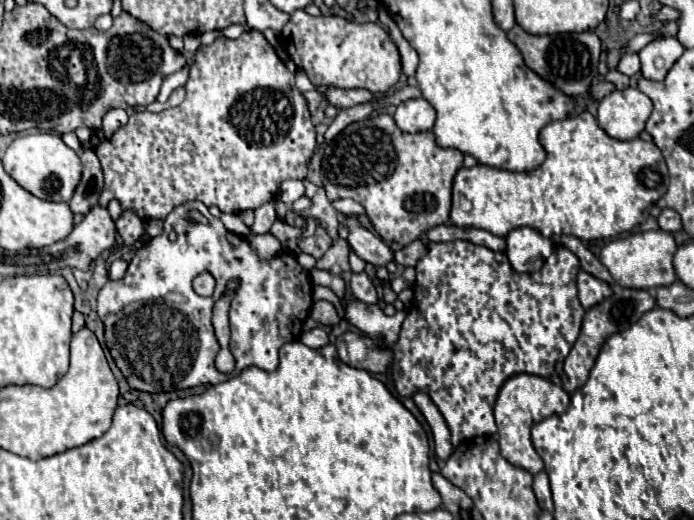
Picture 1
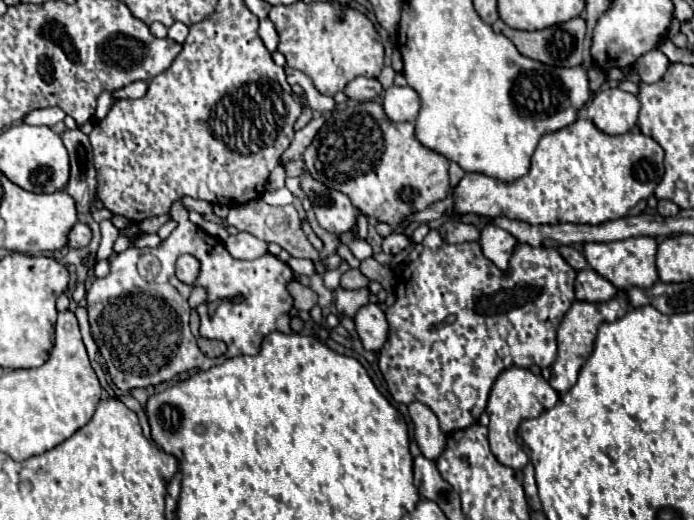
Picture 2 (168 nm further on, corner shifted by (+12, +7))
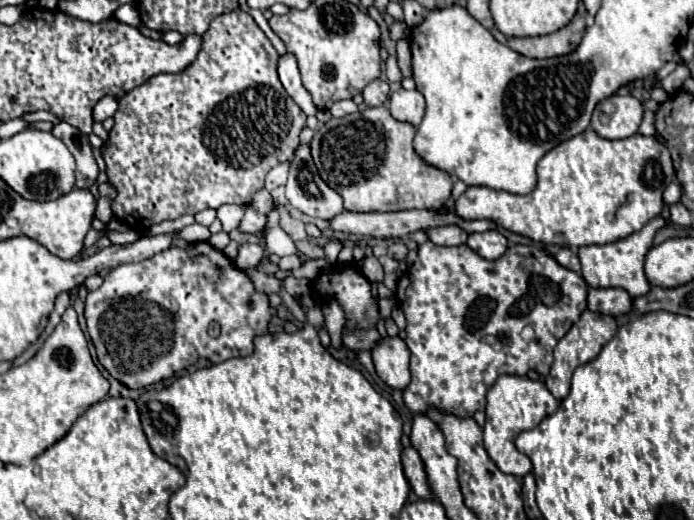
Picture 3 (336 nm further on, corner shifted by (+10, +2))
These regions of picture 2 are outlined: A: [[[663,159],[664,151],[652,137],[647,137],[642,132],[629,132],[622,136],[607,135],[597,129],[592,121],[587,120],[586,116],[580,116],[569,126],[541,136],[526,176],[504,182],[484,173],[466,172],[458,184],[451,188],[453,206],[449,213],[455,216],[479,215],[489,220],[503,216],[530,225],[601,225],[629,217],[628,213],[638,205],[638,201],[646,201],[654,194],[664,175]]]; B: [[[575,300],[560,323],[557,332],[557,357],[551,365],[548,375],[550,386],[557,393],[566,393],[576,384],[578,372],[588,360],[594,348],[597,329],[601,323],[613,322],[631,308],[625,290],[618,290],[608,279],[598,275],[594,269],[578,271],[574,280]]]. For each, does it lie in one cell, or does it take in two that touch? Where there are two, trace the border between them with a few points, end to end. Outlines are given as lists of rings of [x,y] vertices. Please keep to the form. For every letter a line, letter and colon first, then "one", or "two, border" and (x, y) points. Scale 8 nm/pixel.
A: one
B: two, border (619, 290), (609, 299), (600, 302), (575, 300)

